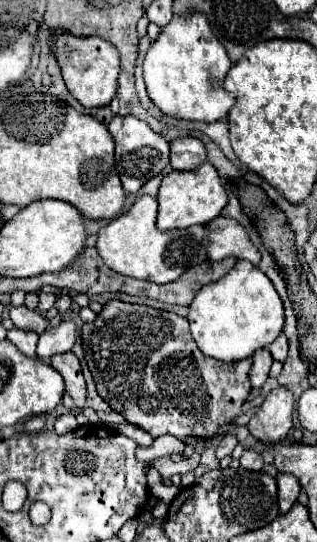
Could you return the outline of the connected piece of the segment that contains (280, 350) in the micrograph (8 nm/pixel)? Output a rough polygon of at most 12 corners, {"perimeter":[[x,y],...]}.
{"perimeter":[[284,333],[270,343],[276,361],[286,361],[288,339]]}

